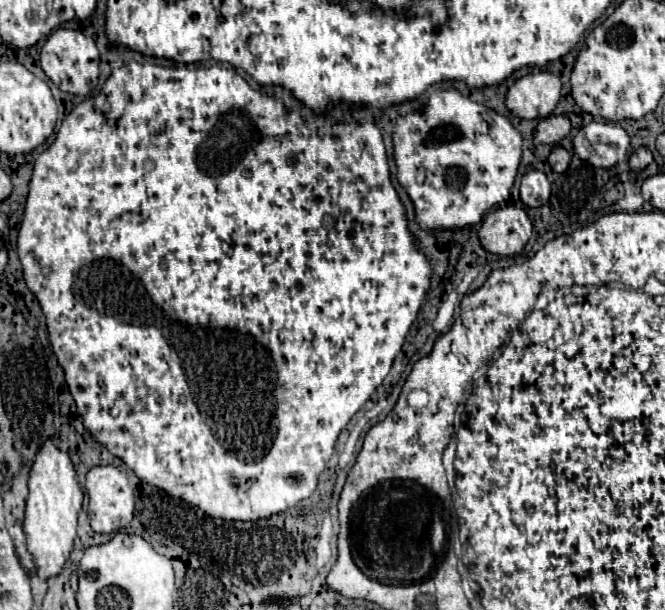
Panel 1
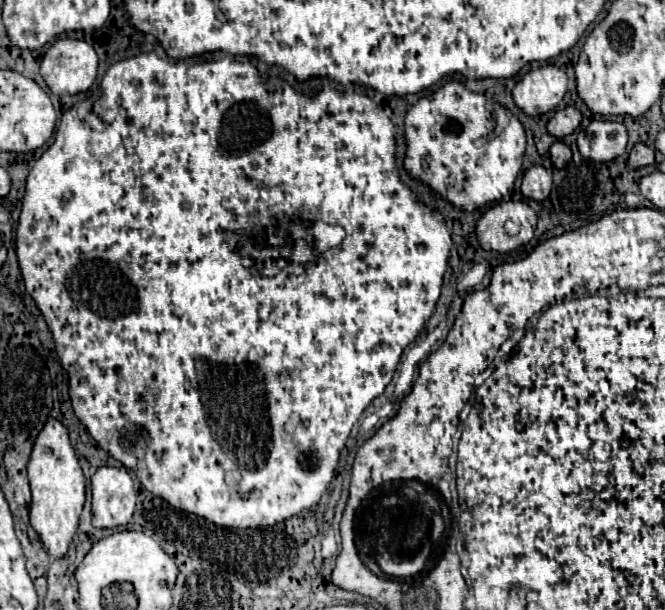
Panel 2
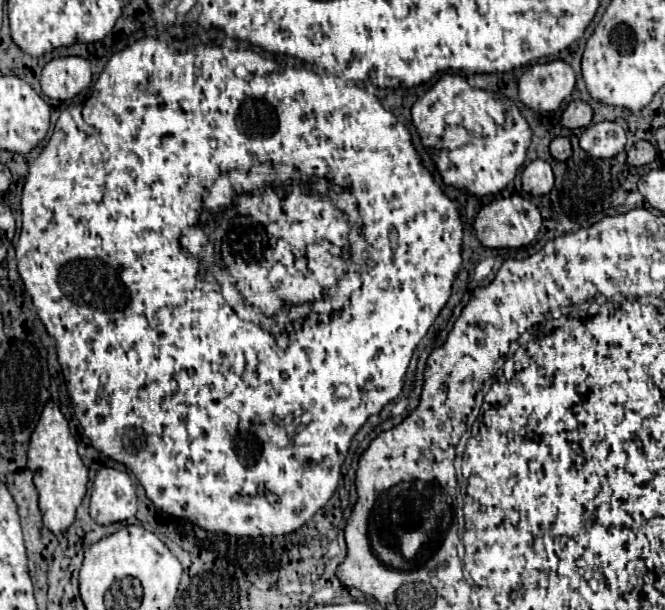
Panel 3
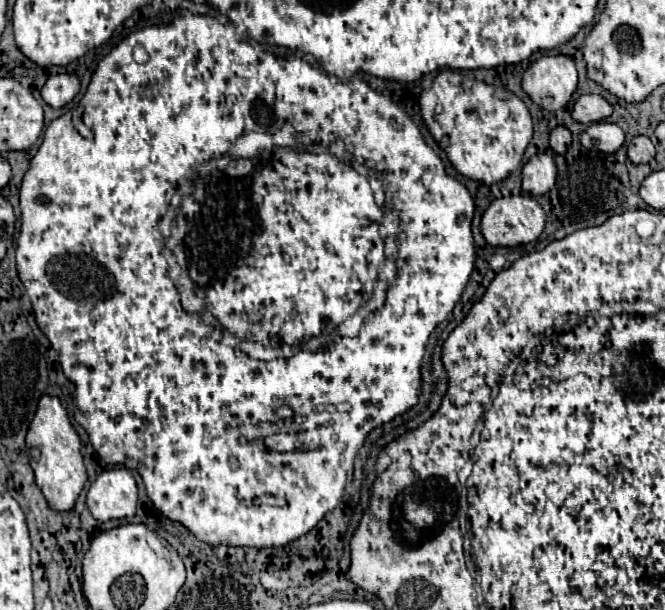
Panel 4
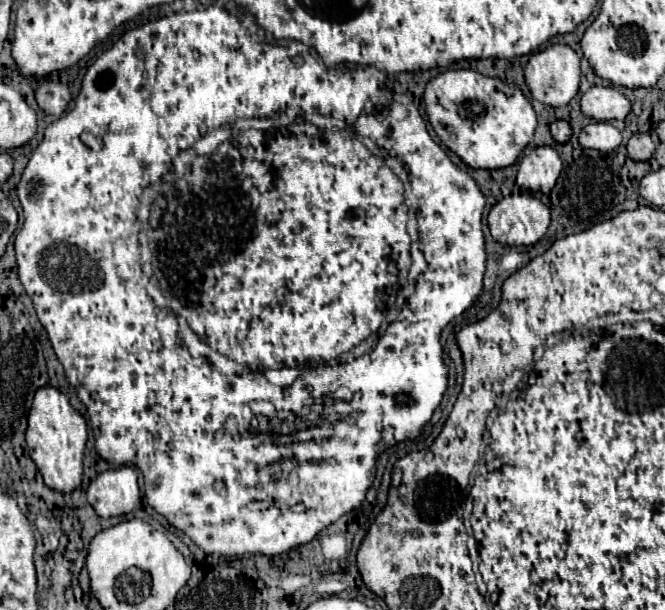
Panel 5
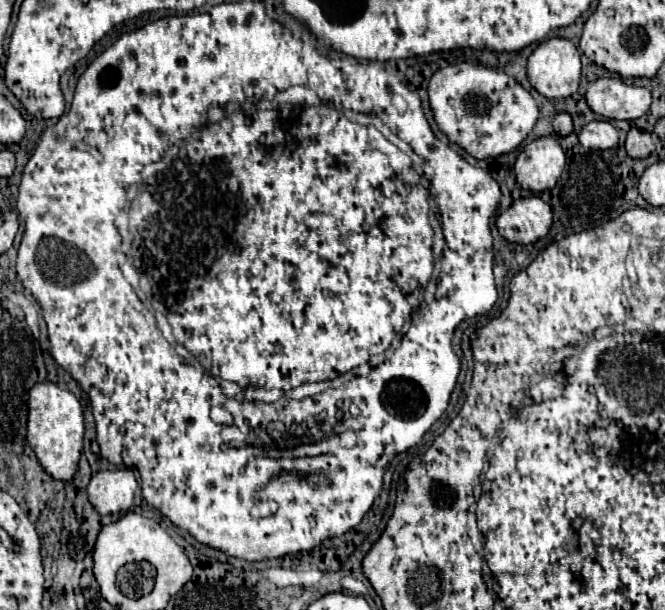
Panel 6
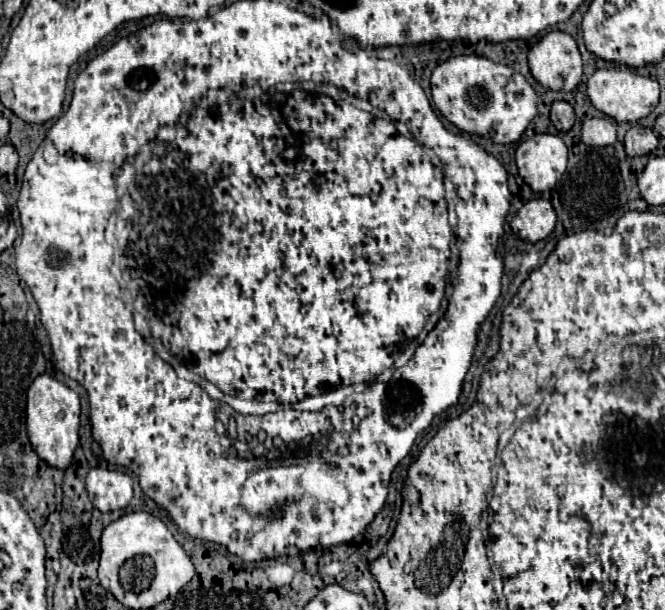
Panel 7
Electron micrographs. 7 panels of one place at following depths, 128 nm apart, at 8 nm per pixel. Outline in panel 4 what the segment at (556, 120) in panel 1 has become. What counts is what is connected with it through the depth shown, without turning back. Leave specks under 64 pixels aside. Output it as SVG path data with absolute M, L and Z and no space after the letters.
M596 94L580 96L572 108L572 118L582 124L600 122L600 120L608 118L610 114L612 114L612 106L602 96L596 96Z

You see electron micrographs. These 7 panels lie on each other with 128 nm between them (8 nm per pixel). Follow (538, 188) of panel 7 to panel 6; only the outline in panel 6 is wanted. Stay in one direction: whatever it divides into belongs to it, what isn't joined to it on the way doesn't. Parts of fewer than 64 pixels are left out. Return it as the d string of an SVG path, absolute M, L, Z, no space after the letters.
M538 138L530 142L516 158L516 180L524 190L552 190L564 170L566 156L554 138Z

